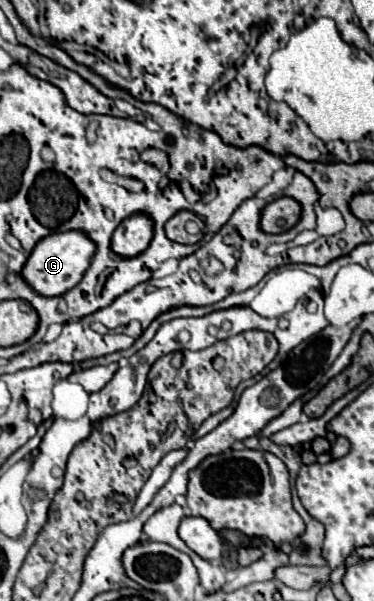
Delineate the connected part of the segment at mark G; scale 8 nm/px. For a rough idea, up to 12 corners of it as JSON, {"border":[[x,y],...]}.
{"border":[[82,231],[52,233],[22,267],[44,297],[82,279],[94,243]]}

